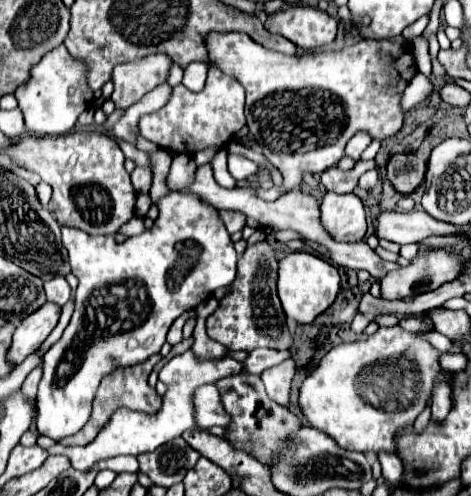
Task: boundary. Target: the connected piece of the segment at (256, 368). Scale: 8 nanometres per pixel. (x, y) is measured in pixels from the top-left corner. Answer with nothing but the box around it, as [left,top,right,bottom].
[244,348,290,374]

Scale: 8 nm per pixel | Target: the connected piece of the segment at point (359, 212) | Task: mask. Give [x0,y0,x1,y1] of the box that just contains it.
[320,192,366,242]

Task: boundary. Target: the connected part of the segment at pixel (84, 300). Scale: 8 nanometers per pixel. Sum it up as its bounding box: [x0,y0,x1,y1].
[36,192,238,442]

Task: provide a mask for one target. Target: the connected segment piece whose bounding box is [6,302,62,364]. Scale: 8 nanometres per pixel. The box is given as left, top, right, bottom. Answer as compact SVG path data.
M46 302L38 312L30 314L20 322L20 326L14 332L12 346L6 354L6 360L10 364L20 364L28 354L36 352L40 344L48 338L48 334L54 330L60 318L60 306Z

